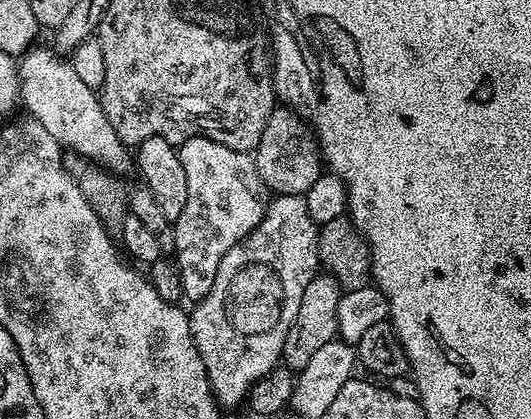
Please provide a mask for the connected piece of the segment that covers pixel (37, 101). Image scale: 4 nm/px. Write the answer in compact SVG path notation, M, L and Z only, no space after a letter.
M39 47L28 48L17 64L22 107L31 111L28 112L30 119L41 122L41 126L57 138L60 148L84 156L108 172L123 174L127 167L132 167L133 156L128 145L117 138L117 130L109 126L96 89L85 86L70 59L64 58L54 47Z

